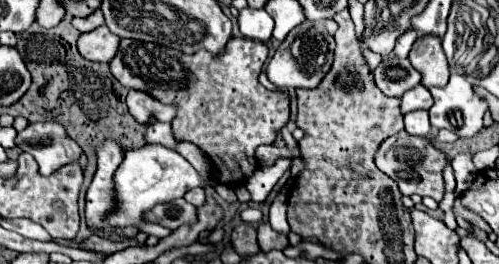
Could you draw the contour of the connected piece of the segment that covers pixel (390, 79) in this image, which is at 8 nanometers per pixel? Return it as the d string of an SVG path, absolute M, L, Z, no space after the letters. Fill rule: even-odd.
M397 56L383 58L373 70L373 76L379 90L395 98L401 98L407 90L415 88L421 82L421 74L411 66L411 62L407 58L401 60Z

